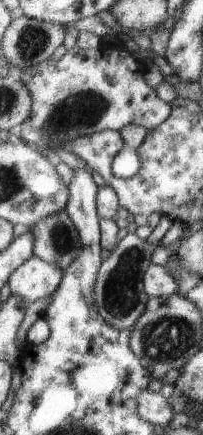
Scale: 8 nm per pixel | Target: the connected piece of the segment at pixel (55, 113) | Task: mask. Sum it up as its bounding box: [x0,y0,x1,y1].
[17,44,173,158]

